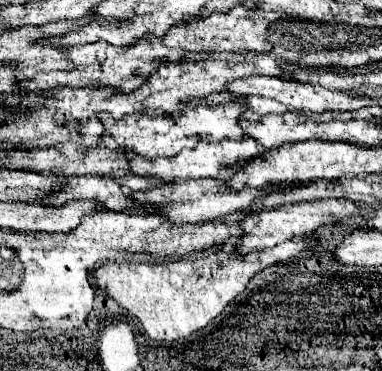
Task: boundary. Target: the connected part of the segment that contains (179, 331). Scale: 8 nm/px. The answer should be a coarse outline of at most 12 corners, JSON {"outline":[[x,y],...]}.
{"outline":[[305,238],[247,256],[103,264],[99,290],[151,340],[219,316],[259,270]]}

